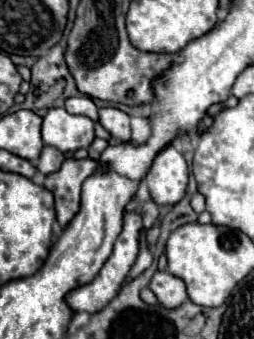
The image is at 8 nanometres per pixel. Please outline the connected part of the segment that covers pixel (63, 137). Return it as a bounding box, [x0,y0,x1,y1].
[42,107,94,153]

